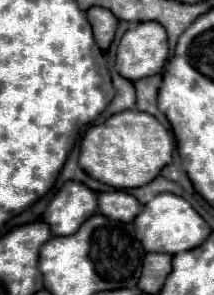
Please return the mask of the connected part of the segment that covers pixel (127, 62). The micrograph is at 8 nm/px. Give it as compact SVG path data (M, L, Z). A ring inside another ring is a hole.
M141 22L133 30L127 30L119 42L117 72L123 78L135 82L161 72L167 58L169 58L169 46L167 46L167 32L163 30L163 26L159 26L159 22Z

